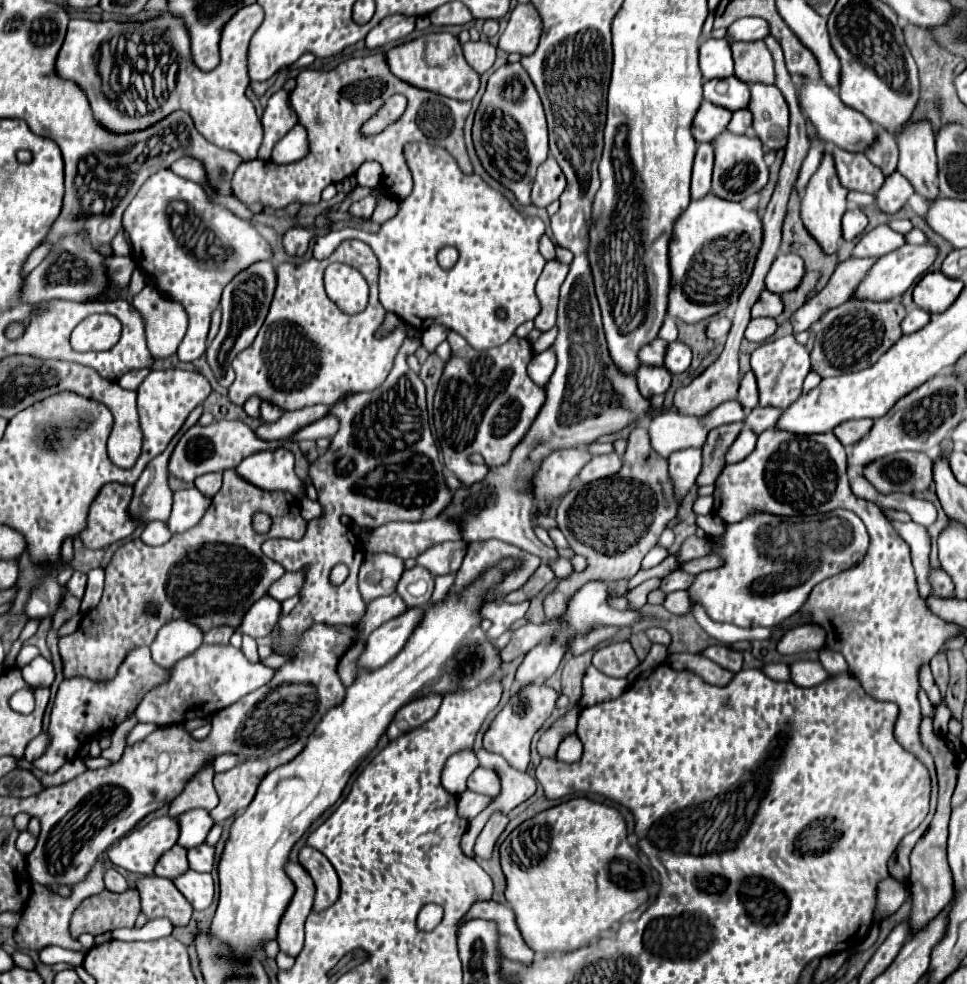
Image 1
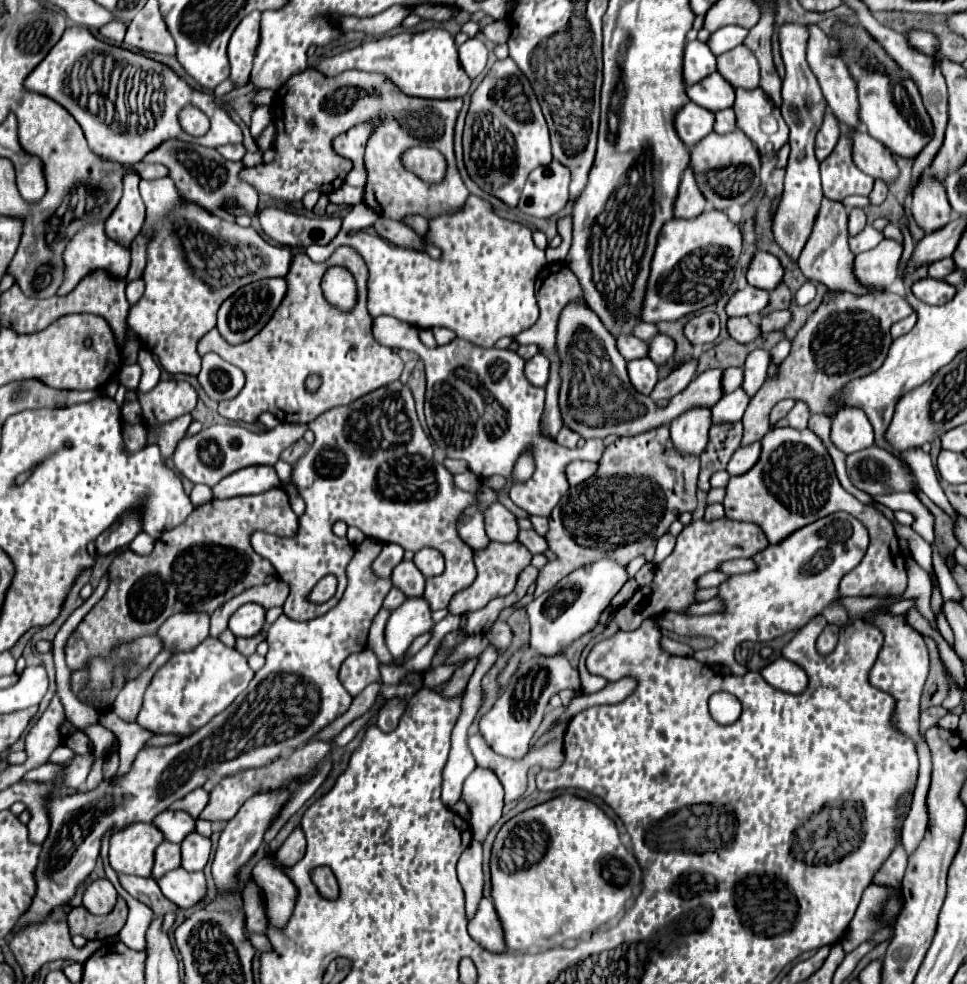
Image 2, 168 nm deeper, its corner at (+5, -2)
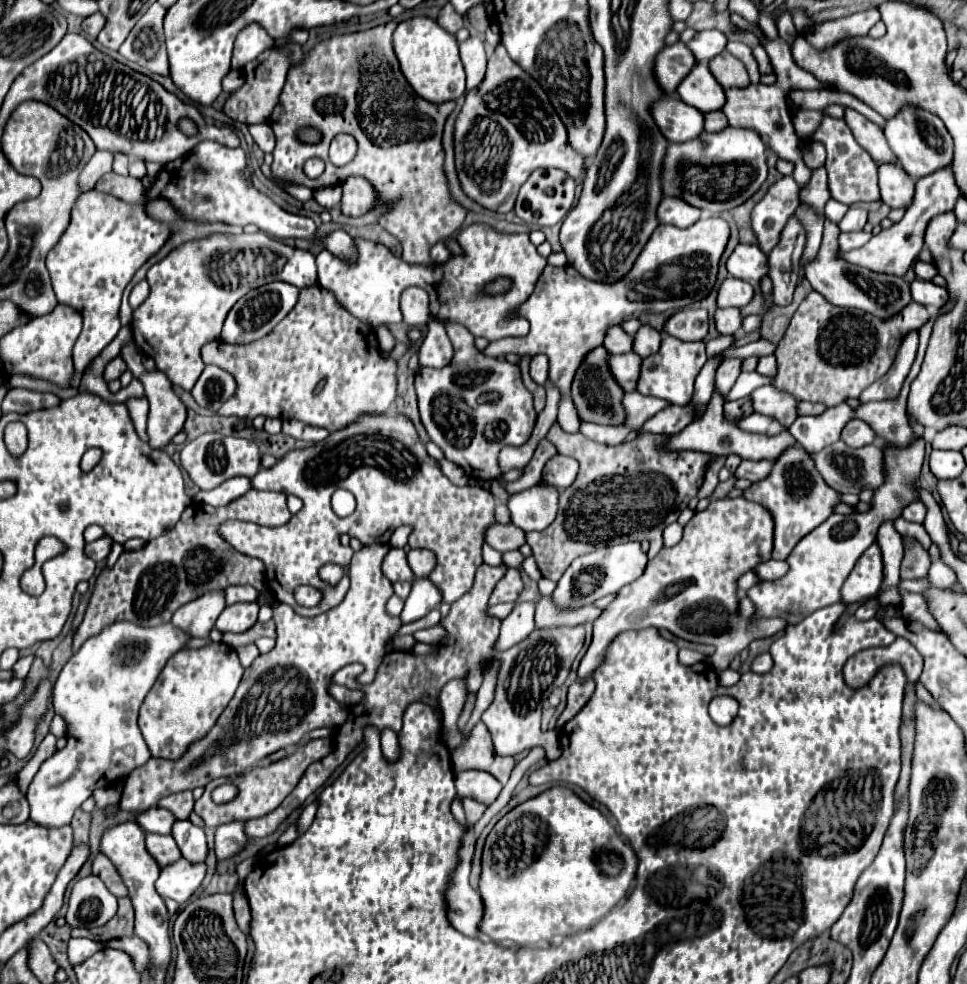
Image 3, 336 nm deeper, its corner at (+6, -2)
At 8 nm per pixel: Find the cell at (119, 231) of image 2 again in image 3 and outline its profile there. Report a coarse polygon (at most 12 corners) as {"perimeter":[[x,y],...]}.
{"perimeter":[[117,152],[113,172],[127,176],[129,156]]}

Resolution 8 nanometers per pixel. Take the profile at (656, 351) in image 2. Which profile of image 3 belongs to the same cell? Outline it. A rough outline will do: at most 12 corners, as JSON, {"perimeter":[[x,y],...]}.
{"perimeter":[[643,324],[633,336],[641,358],[657,352],[661,332]]}

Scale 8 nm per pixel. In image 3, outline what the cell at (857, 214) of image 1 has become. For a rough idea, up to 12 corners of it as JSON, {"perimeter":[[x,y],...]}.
{"perimeter":[[849,208],[839,222],[841,232],[863,230],[867,210]]}

